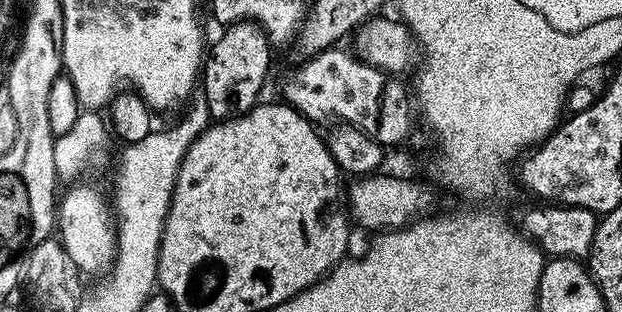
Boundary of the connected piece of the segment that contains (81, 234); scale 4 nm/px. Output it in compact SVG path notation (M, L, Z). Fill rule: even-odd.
M81 184L73 187L60 199L57 228L60 241L71 260L84 275L100 275L109 270L114 263L117 245L117 226L113 212L102 194L95 188Z

